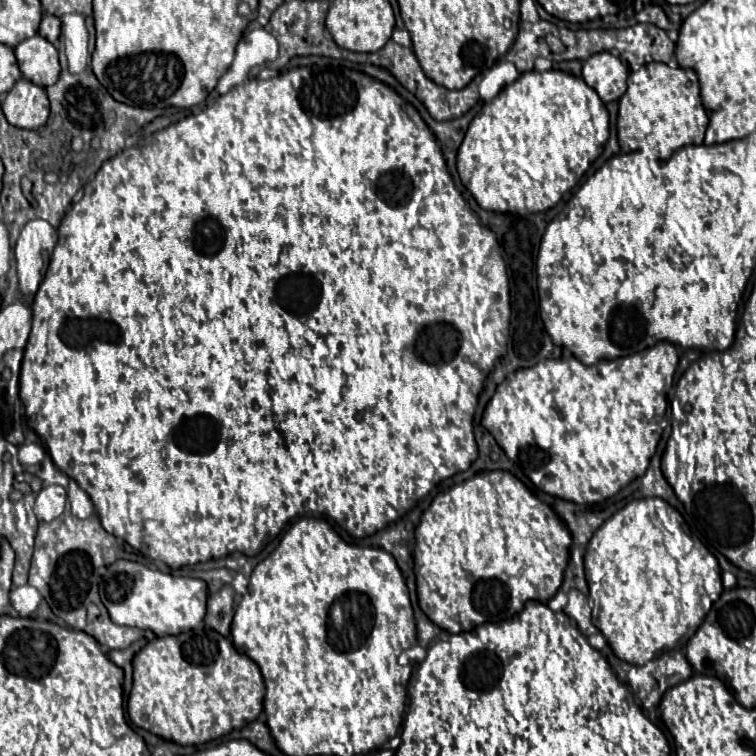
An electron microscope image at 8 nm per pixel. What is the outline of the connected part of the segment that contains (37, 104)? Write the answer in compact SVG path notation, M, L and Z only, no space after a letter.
M25 78L17 80L17 84L7 92L3 114L15 128L37 130L47 122L49 116L49 100L45 88L35 86Z

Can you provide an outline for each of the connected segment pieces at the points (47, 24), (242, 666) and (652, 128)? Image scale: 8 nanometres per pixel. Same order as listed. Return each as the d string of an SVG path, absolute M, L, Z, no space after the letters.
M45 14L41 20L41 26L39 26L39 34L43 38L47 38L49 42L57 42L59 34L61 34L61 20L57 16Z
M215 630L155 638L133 658L133 688L127 714L137 728L181 746L205 744L253 720L263 710L265 682L259 666L239 654Z
M649 62L627 78L627 92L619 99L617 136L621 150L615 156L641 152L649 160L654 160L652 154L659 160L667 160L677 148L701 144L707 122L709 118L699 98L697 74L689 68Z

